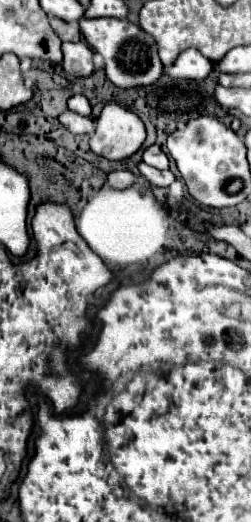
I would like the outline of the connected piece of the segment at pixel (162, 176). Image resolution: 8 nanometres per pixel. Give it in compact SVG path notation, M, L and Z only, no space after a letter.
M140 162L138 168L140 168L140 174L142 174L144 178L148 178L154 186L166 188L166 186L170 186L170 184L174 182L174 174L172 174L170 170L158 170L158 168L152 168L152 166L148 166L146 162Z

